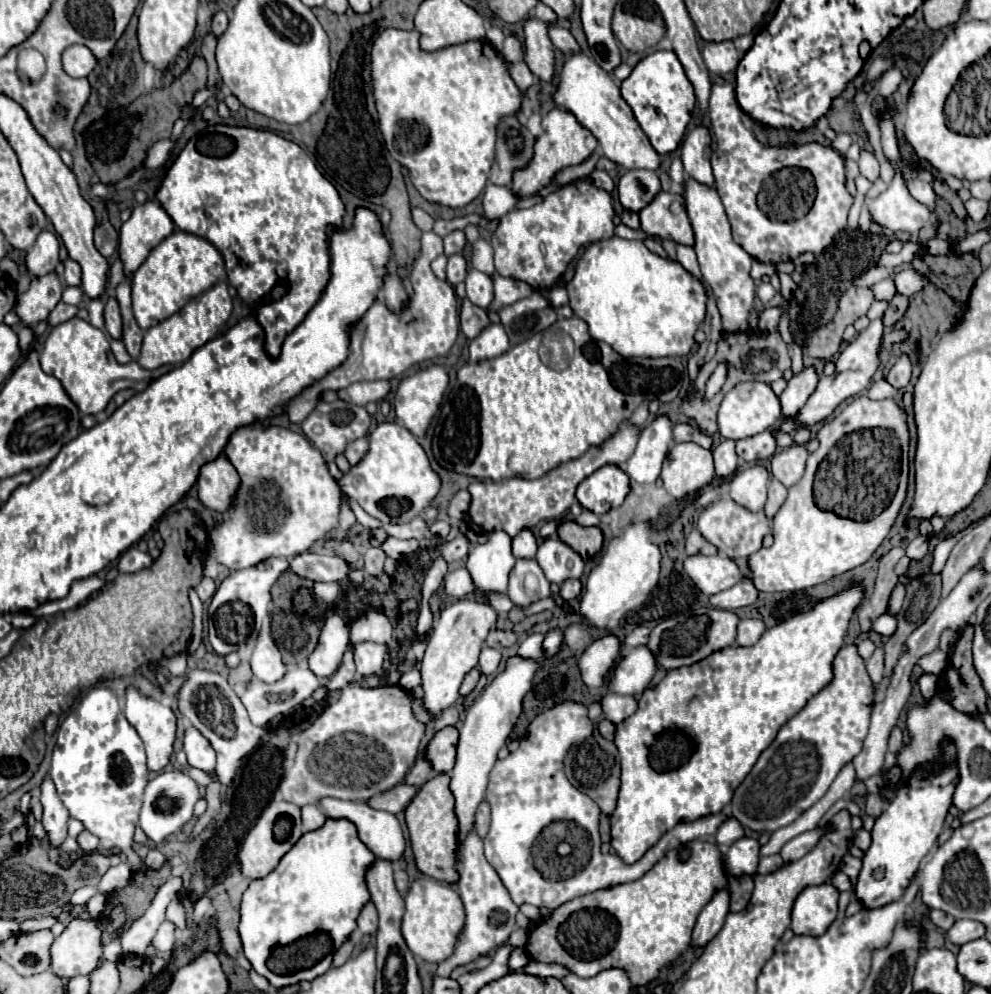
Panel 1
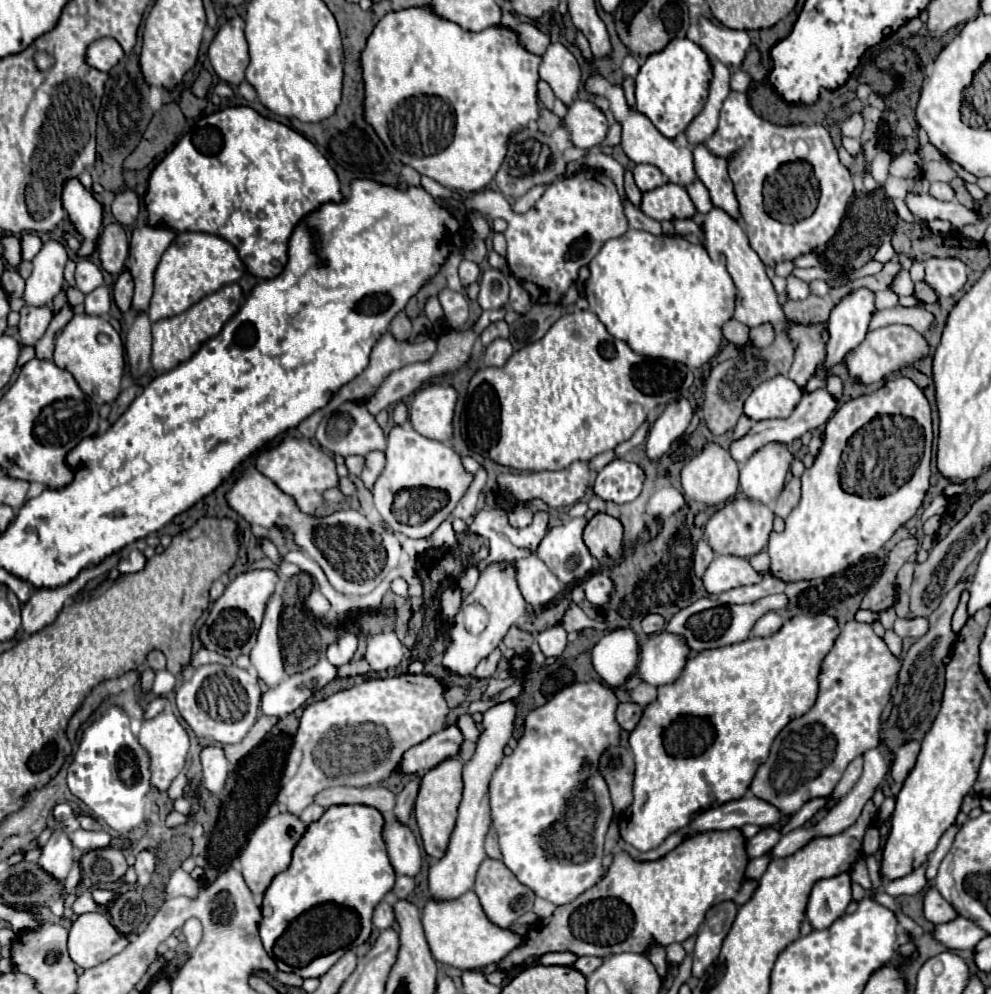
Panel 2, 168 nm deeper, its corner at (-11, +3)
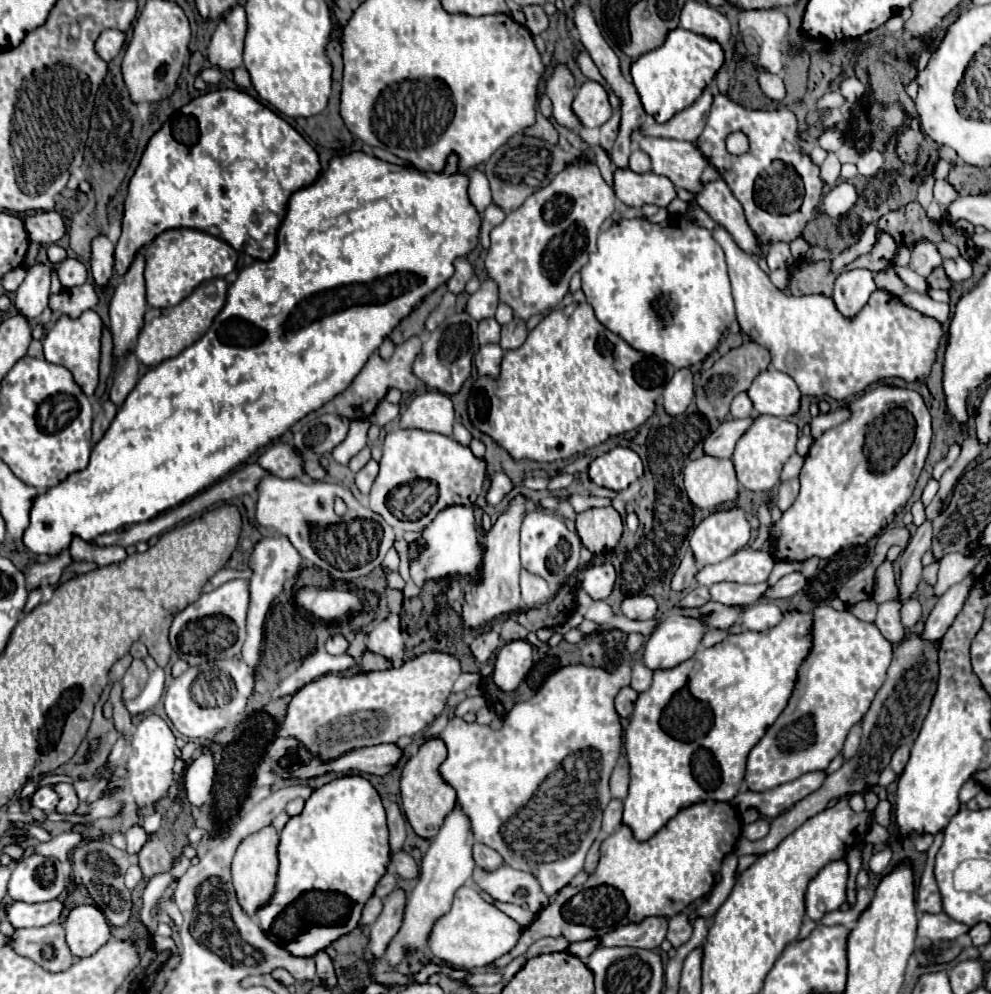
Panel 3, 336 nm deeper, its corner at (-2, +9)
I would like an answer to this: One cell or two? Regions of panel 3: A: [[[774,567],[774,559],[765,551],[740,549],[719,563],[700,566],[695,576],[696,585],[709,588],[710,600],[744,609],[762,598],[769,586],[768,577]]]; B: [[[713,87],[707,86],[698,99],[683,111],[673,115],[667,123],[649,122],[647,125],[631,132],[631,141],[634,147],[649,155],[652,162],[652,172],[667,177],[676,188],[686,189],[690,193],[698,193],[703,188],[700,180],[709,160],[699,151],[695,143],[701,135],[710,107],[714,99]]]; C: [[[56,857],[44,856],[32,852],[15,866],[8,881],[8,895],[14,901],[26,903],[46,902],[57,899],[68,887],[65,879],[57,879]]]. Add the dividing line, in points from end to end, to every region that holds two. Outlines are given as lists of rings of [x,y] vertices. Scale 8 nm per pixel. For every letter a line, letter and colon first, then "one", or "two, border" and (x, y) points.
A: two, border (767, 581), (763, 580), (754, 583), (720, 581), (715, 582), (710, 588)
B: two, border (640, 127), (647, 135), (688, 140), (694, 143)
C: one

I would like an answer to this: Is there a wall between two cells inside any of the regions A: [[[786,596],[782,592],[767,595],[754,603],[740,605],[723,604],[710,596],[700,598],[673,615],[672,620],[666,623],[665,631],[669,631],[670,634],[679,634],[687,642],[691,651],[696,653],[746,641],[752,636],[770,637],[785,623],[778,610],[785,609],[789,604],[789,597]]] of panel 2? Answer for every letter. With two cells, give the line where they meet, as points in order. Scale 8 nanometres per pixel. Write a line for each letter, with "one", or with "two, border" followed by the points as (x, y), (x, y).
A: two, border (777, 612), (766, 612), (753, 625), (750, 632), (752, 635)

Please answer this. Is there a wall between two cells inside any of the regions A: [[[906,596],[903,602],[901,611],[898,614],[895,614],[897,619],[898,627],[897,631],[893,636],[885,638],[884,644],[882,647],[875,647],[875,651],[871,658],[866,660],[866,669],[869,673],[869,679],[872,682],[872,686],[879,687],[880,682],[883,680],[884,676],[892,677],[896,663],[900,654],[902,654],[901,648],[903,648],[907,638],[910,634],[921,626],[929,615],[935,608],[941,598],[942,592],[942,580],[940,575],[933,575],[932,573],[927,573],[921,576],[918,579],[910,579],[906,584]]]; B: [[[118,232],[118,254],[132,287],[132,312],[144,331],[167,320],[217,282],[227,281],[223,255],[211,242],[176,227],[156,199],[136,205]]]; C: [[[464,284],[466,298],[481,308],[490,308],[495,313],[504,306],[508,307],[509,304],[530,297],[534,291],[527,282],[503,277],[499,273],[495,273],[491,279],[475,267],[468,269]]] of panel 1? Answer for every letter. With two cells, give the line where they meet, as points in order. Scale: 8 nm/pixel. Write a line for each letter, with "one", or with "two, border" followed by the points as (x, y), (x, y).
A: two, border (882, 647), (883, 661), (884, 675)
B: two, border (176, 227), (144, 258), (132, 272), (130, 279)
C: two, border (492, 279), (493, 299), (489, 307)

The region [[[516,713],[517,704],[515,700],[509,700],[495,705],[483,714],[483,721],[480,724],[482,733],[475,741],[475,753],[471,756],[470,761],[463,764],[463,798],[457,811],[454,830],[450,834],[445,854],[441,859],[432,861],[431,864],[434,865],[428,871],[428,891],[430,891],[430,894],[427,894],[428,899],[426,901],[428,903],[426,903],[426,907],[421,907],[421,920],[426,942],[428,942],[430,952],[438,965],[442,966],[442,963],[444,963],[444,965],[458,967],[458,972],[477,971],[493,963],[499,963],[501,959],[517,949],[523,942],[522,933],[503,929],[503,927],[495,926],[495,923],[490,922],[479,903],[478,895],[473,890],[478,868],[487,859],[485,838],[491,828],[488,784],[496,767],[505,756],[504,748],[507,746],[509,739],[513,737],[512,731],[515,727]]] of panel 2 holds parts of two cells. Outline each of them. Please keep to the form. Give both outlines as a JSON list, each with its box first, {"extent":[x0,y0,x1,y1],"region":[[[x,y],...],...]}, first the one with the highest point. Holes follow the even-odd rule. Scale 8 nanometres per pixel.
[{"extent":[428,700,517,901],"region":[[[515,700],[495,705],[483,714],[480,724],[481,734],[475,741],[475,753],[470,761],[463,764],[463,798],[457,811],[456,824],[446,852],[441,859],[432,861],[428,871],[428,898],[436,901],[453,901],[473,890],[478,868],[487,859],[485,838],[491,828],[491,810],[489,805],[488,784],[498,764],[505,754],[504,748],[513,737],[517,704]]]},{"extent":[421,890,523,972],"region":[[[474,890],[464,893],[464,895],[458,897],[458,899],[453,899],[453,901],[436,901],[431,898],[426,899],[426,901],[428,902],[426,907],[421,907],[423,930],[430,952],[440,966],[442,966],[442,963],[452,965],[452,967],[458,967],[458,972],[477,971],[493,963],[499,963],[501,959],[517,949],[523,942],[522,933],[503,929],[503,927],[495,926],[495,923],[490,922]]]}]

